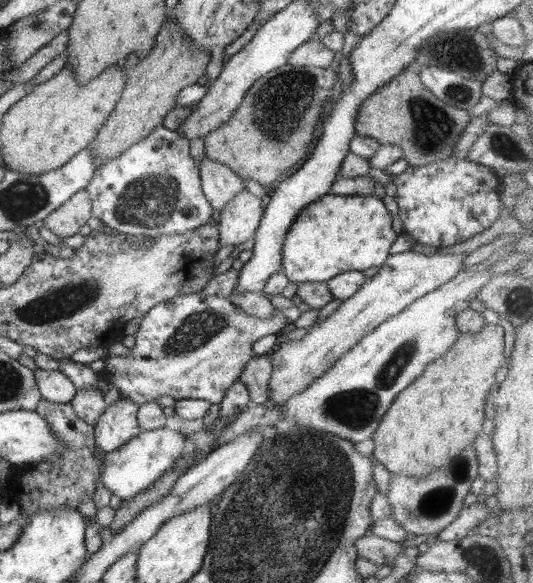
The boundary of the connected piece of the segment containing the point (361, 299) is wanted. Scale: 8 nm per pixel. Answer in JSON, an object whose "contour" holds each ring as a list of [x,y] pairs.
{"contour":[[[439,249],[428,256],[412,251],[391,253],[376,275],[367,277],[354,296],[347,298],[331,316],[313,324],[303,338],[291,340],[287,344],[280,340],[279,349],[273,351],[273,371],[268,382],[271,406],[281,406],[295,393],[301,393],[305,387],[309,387],[309,383],[326,374],[363,336],[405,310],[414,301],[453,280],[463,271],[465,258],[465,254],[443,254]]]}

